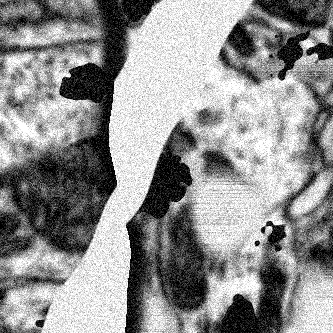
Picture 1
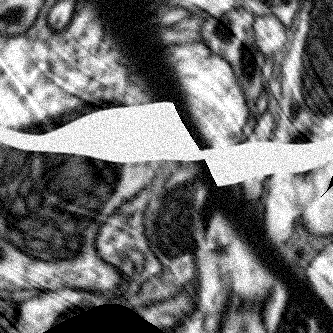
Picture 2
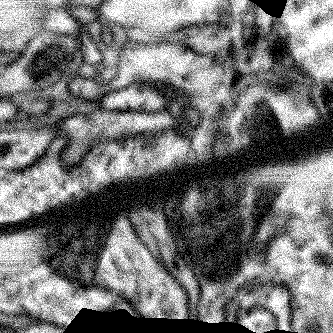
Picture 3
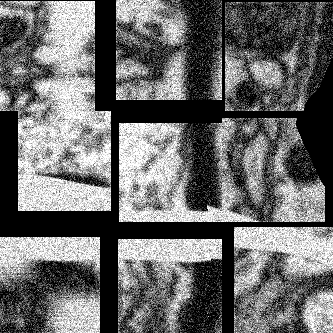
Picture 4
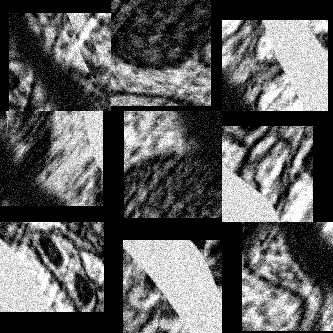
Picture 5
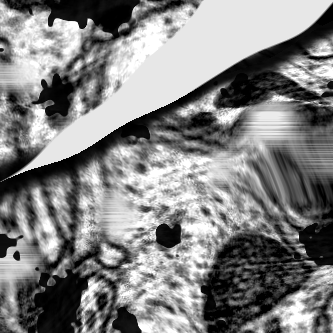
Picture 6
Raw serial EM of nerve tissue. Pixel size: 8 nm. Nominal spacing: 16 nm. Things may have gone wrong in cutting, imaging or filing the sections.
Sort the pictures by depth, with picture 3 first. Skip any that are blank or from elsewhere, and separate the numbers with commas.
3, 5, 4, 6, 1, 2

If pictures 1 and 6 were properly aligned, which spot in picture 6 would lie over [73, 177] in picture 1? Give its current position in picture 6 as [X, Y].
[245, 273]

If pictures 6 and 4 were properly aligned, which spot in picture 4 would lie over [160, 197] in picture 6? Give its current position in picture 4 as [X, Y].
[127, 138]

